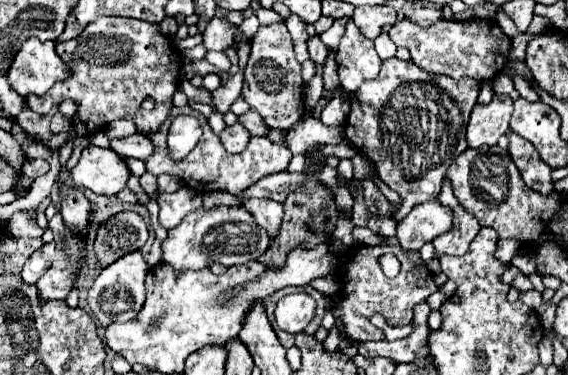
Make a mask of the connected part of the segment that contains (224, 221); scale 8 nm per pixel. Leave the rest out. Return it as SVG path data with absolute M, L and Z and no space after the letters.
M216 206L216 208L200 208L188 214L180 226L168 232L168 238L162 244L164 262L174 266L174 270L202 270L208 268L210 262L218 262L224 266L246 264L262 256L270 246L270 238L264 228L260 228L254 216L244 206Z

